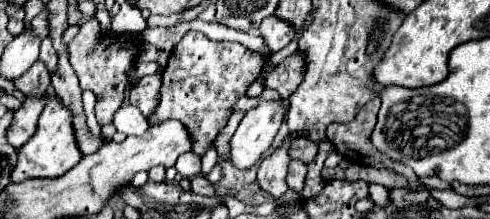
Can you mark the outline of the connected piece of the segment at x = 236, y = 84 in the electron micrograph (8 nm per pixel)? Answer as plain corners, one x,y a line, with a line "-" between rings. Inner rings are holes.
189,31
171,51
161,87
161,103
149,117
157,125
163,119
179,119
193,137
193,153
203,155
227,125
231,107
245,95
247,87
259,77
263,55
249,51
241,43
213,43
203,33

